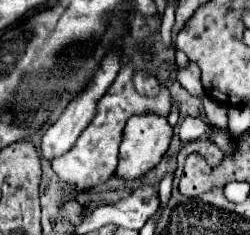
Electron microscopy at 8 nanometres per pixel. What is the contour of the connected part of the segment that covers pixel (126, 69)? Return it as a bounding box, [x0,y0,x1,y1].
[52,62,205,190]

